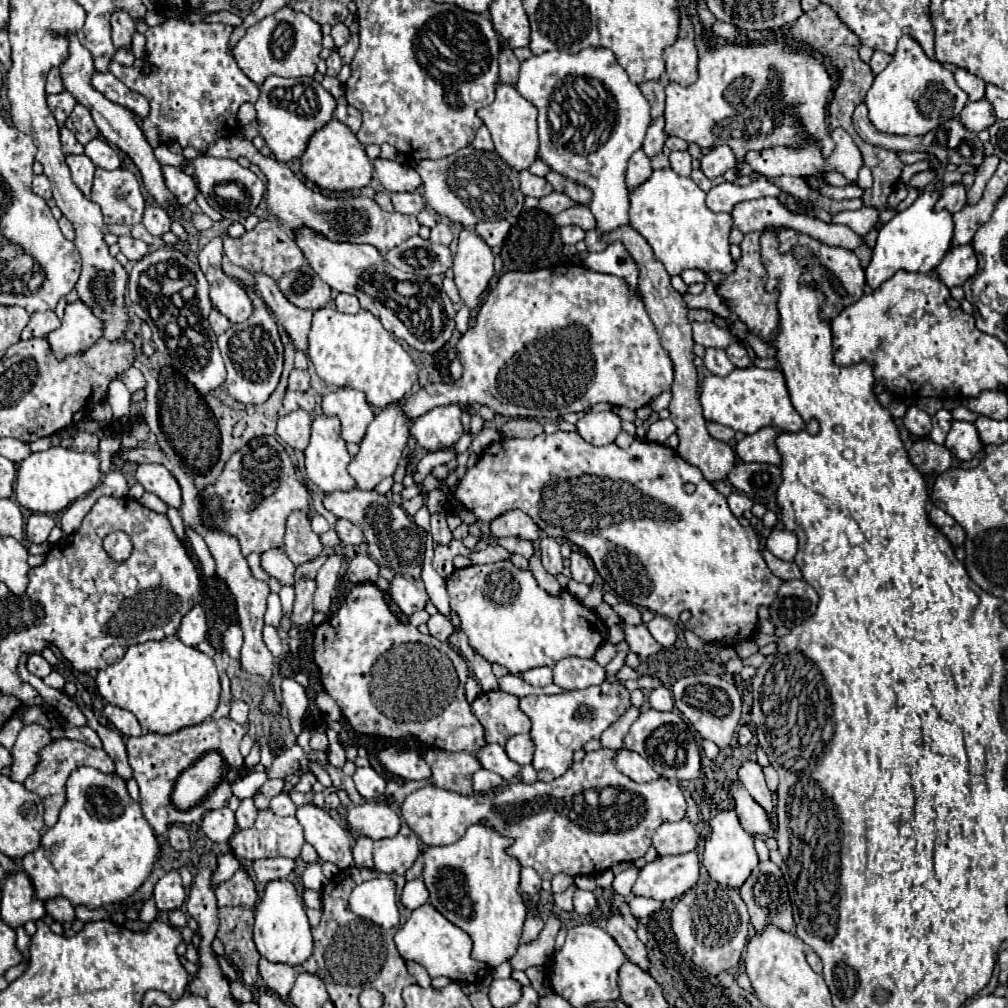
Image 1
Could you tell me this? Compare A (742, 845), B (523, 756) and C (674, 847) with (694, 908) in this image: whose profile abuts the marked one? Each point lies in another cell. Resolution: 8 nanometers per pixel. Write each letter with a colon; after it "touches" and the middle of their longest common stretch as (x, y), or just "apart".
A: touches (722, 884)
B: apart
C: apart

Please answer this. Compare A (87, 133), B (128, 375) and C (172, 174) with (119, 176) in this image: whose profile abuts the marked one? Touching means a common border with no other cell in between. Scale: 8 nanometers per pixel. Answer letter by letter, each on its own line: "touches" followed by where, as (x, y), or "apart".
A: apart
B: apart
C: apart

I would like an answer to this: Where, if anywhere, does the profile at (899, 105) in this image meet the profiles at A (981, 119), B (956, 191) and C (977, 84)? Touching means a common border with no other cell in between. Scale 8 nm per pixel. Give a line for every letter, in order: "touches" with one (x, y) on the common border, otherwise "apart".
A: touches (962, 108)
B: apart
C: touches (960, 86)

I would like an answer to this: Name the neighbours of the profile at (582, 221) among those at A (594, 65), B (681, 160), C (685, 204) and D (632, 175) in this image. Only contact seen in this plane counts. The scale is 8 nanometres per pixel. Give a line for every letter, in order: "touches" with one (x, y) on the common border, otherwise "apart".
A: touches (593, 216)
B: apart
C: apart
D: apart

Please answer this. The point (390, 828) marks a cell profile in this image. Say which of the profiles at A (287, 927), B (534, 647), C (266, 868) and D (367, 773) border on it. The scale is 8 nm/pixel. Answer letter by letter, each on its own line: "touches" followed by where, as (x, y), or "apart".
A: apart
B: apart
C: apart
D: touches (373, 799)

